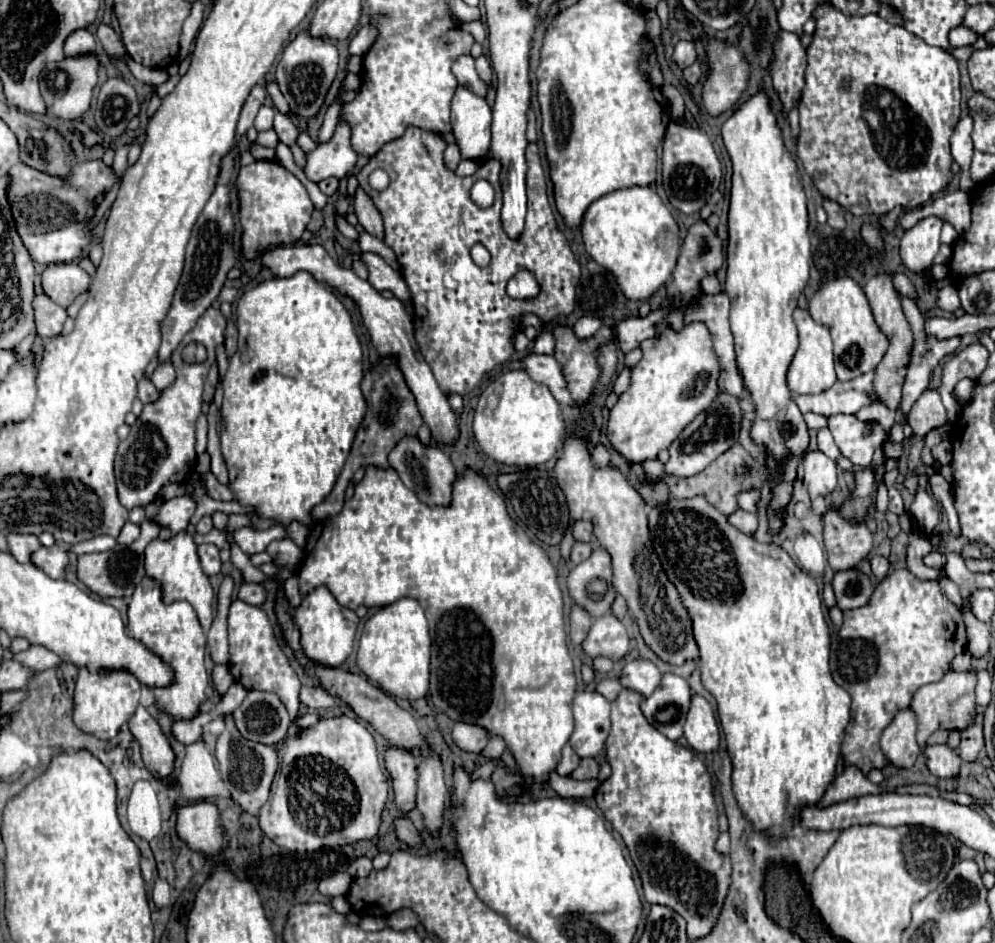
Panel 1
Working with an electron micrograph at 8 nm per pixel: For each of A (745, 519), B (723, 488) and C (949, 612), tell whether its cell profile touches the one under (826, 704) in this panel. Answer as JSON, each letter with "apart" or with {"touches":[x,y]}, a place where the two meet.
{"A":{"touches":[737,528]},"B":{"touches":[705,500]},"C":{"touches":[831,671]}}

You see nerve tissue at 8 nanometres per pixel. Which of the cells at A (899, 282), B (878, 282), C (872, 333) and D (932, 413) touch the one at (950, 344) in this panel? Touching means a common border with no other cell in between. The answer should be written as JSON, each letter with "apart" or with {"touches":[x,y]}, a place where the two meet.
{"A":{"touches":[907,295]},"B":{"touches":[911,348]},"C":"apart","D":{"touches":[916,400]}}

